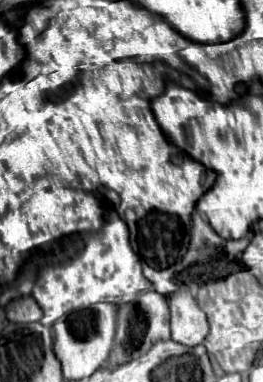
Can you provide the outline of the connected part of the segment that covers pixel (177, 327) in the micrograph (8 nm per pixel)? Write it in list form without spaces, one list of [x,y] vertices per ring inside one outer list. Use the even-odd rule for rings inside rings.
[[[180,287],[168,297],[168,305],[172,313],[172,339],[190,347],[200,345],[208,335],[208,319],[190,291]]]

